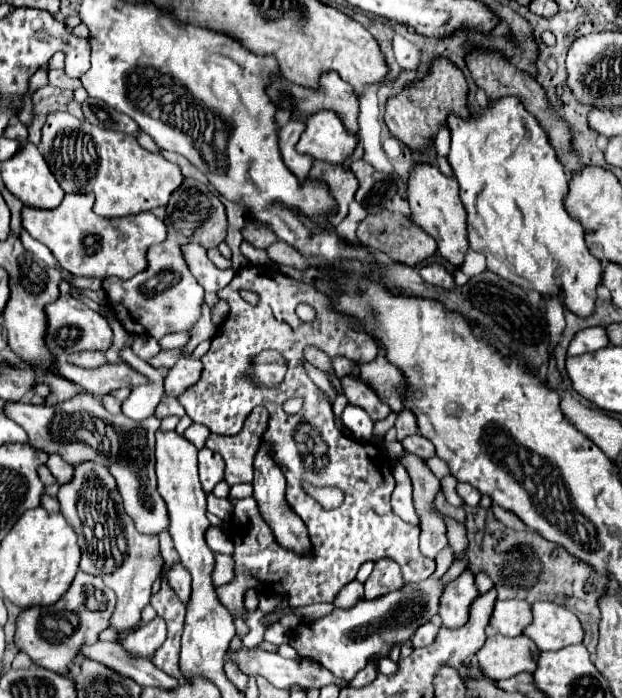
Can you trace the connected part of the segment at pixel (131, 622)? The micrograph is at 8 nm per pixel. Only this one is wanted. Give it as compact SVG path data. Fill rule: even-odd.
M83 462L75 466L71 482L63 484L57 494L63 516L73 524L79 546L79 568L89 574L97 574L117 594L117 608L111 618L111 626L121 630L121 638L141 620L141 610L149 604L151 584L157 580L163 560L159 554L157 536L147 536L135 530L133 520L123 510L123 500L115 488L113 476L95 462Z

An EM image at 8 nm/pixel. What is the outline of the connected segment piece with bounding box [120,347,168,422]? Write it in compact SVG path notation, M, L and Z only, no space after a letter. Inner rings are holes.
M130 347L123 348L120 356L123 362L144 374L149 380L148 385L143 384L143 386L133 388L129 398L121 404L121 411L125 416L141 422L141 420L154 415L155 406L159 404L159 398L164 393L163 382L168 368L153 368L144 360L138 358ZM153 398L157 398L157 400L153 400Z

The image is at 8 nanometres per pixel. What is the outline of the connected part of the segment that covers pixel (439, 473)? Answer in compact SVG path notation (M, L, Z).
M437 456L429 458L425 464L429 466L429 470L431 470L437 478L443 478L443 476L447 476L447 474L449 474L449 466L447 466L441 458L437 458Z

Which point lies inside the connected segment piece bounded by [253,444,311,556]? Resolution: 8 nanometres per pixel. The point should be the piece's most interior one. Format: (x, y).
(269, 483)

